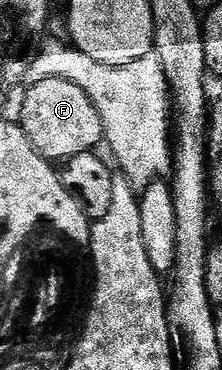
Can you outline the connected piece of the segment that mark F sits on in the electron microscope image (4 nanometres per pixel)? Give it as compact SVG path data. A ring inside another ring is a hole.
M53 76L30 85L21 106L19 122L32 141L52 162L74 159L102 143L101 116L84 87L70 77Z

